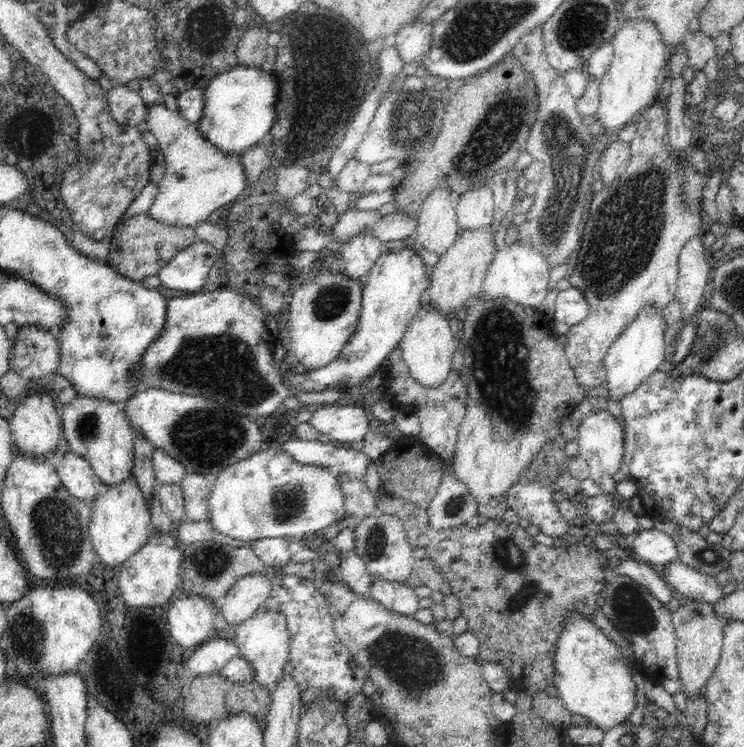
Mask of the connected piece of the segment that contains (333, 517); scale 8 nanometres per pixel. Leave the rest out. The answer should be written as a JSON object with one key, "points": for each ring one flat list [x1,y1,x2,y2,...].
{"points":[[280,446,260,450,224,470,211,482,209,521,224,536,239,541,305,537,346,516,345,496,336,472,300,464]]}

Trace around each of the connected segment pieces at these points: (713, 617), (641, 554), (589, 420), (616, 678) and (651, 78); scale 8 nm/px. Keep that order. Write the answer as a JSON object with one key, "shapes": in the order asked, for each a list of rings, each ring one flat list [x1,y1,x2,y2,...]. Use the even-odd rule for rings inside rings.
{"shapes":[[[685,600,680,608,671,614,677,634,677,667,680,675,681,689,688,699,696,699,705,693,712,672,716,670,722,645,726,621,716,615,712,604,703,601]],[[652,527,637,532,633,560,661,567,677,559,677,546,671,536]],[[600,409,591,412,586,416,578,426,578,438,576,439,579,446,579,455,586,460,590,469,590,478,600,487,602,493,615,494,615,484,612,476,624,466,624,441,625,430,621,423,618,423,616,417,606,409]],[[570,612,555,647,552,685,556,687,557,696,564,708,572,714,585,716,593,726,600,729,623,728,626,718,636,708,637,684,633,670,622,658,620,648,601,632,591,618,585,618,580,612]],[[626,19,612,37,614,56,608,72,599,82,599,106,594,115,602,122,603,132,614,133,635,122,637,117,661,98,662,72,668,62,669,49,662,42,657,26,651,20]]]}

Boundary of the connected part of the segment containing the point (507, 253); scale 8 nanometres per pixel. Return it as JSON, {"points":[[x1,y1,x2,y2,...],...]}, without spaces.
{"points":[[505,244,495,252,495,257,487,270,481,298,483,300,508,299,522,306,542,309,544,298,548,292,549,274,552,268,546,257,540,254,531,244]]}

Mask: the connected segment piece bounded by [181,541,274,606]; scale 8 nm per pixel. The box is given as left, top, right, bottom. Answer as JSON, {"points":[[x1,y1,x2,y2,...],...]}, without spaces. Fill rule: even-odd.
{"points":[[207,541,190,544,182,547,182,550,181,578,184,581,185,594,204,596,213,600,218,606,222,606,226,594,238,580,255,573,261,573,272,578,272,572,274,572,274,568,264,566,249,548,234,548,228,544]]}

